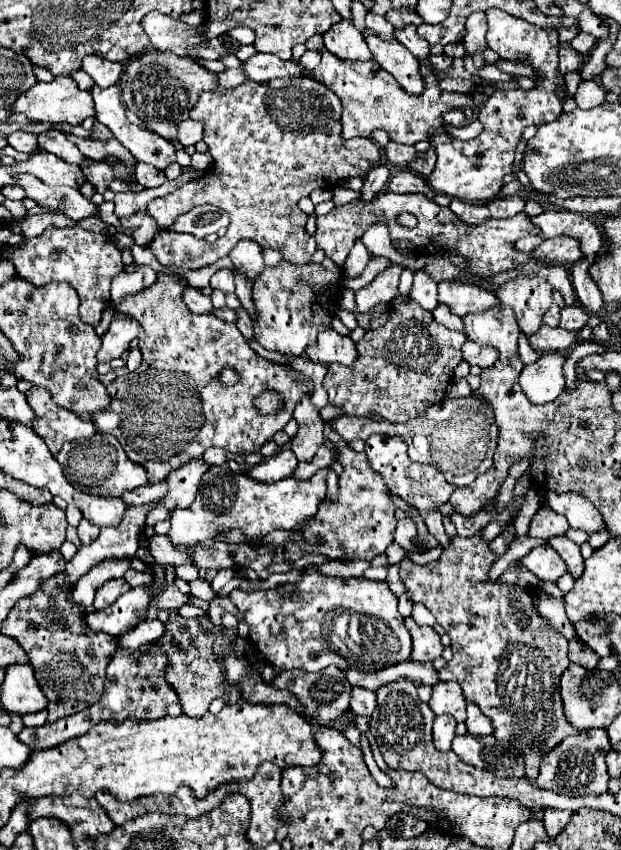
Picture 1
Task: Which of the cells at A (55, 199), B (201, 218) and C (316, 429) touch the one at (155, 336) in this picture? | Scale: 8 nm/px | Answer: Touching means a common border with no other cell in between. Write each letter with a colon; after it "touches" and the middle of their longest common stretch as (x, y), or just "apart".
A: apart
B: apart
C: touches (299, 402)

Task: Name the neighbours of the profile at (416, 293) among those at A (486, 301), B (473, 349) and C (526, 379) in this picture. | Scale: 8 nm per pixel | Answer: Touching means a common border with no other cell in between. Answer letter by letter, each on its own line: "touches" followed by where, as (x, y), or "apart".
A: touches (437, 293)
B: apart
C: apart

